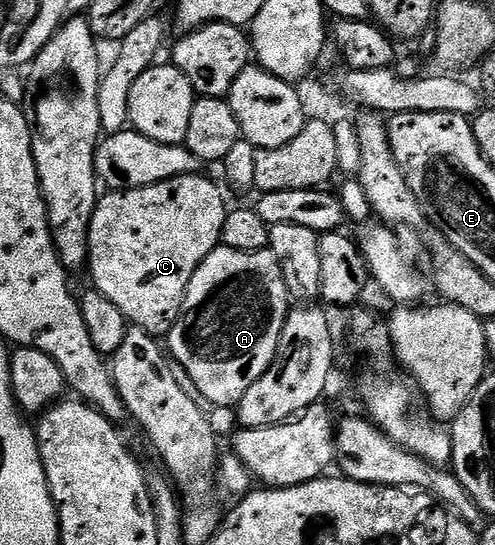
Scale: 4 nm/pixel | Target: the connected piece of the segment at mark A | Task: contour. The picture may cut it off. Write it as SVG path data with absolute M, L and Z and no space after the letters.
M222 245L216 247L205 261L193 273L193 281L189 281L189 289L183 298L183 310L173 325L169 342L169 355L180 368L187 370L191 378L190 386L204 395L216 408L231 409L245 397L249 385L269 369L277 354L277 345L281 337L283 322L287 320L289 296L281 265L274 251L238 251Z

